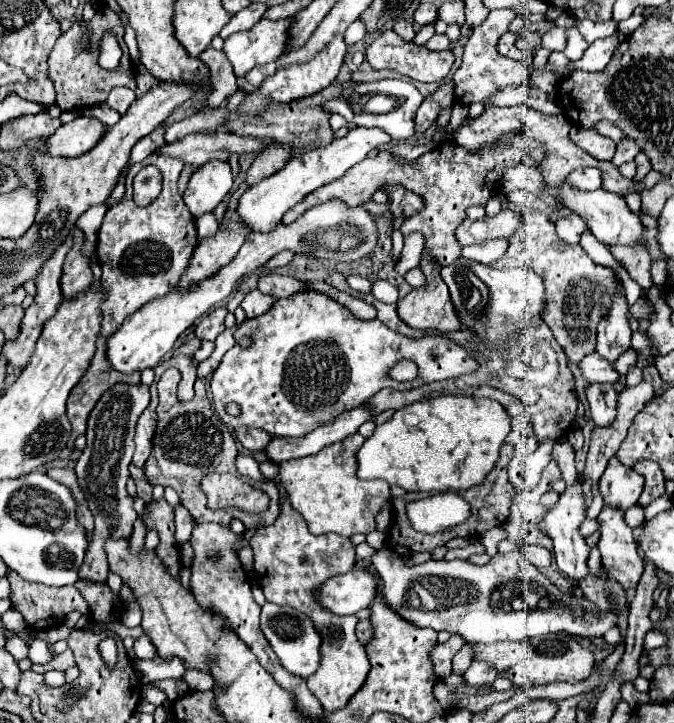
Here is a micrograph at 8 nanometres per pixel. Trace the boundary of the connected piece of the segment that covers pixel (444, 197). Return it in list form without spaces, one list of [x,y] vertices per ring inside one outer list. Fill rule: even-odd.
[[[510,132],[502,134],[492,144],[482,146],[480,150],[468,152],[464,146],[458,146],[456,142],[444,142],[438,148],[422,154],[418,160],[410,164],[398,164],[390,152],[382,150],[374,158],[364,158],[364,162],[358,162],[344,178],[330,182],[328,186],[322,186],[308,194],[302,202],[298,202],[294,208],[290,208],[284,214],[284,222],[296,220],[308,206],[326,202],[328,198],[340,198],[342,202],[348,202],[348,206],[356,206],[368,200],[376,190],[390,188],[390,186],[404,186],[406,190],[412,190],[424,198],[424,210],[422,218],[412,218],[402,222],[400,232],[404,236],[412,232],[420,232],[424,236],[424,252],[430,254],[430,258],[438,266],[448,266],[460,256],[460,246],[454,238],[454,230],[464,222],[464,214],[468,206],[486,206],[488,200],[494,196],[496,184],[502,180],[504,172],[508,168],[514,168],[528,158],[534,162],[542,162],[546,158],[546,148],[540,140],[534,140],[522,132]]]

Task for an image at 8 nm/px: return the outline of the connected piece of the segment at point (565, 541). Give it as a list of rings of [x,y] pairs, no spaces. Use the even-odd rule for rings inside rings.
[[[582,484],[566,488],[558,500],[558,504],[554,508],[548,510],[548,514],[544,516],[544,520],[540,522],[540,530],[544,534],[548,534],[554,542],[554,554],[556,554],[556,564],[560,568],[560,572],[564,572],[570,578],[574,578],[576,582],[580,581],[580,572],[582,572],[582,580],[588,576],[588,546],[586,540],[580,536],[578,526],[582,524],[586,516],[584,510],[584,498],[582,498]],[[582,562],[582,568],[580,568]]]

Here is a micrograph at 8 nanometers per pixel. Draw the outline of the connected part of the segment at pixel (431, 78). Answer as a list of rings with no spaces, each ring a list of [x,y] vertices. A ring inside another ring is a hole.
[[[384,30],[368,48],[366,48],[366,58],[372,64],[374,70],[394,70],[398,74],[410,76],[412,80],[420,82],[442,82],[454,64],[454,54],[452,50],[428,50],[426,46],[416,46],[412,42],[404,42],[394,30]]]

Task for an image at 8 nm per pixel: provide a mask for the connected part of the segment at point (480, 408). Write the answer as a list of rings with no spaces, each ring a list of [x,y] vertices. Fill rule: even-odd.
[[[440,396],[422,400],[406,408],[376,426],[372,438],[364,442],[358,452],[358,478],[360,480],[386,480],[390,486],[400,486],[406,492],[460,492],[484,482],[494,464],[498,462],[500,446],[510,432],[510,416],[490,398],[478,396]]]

